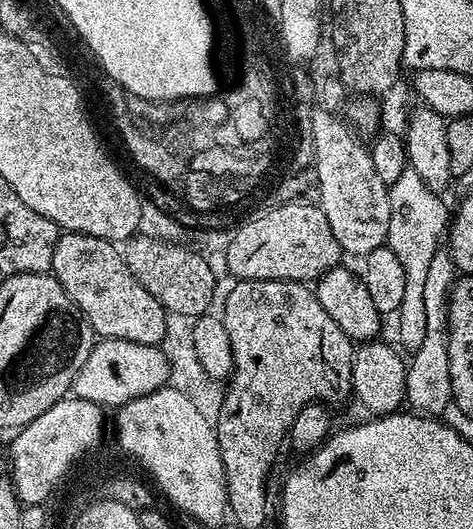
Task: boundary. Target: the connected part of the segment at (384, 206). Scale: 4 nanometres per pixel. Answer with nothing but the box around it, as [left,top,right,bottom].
[300,106,390,258]

